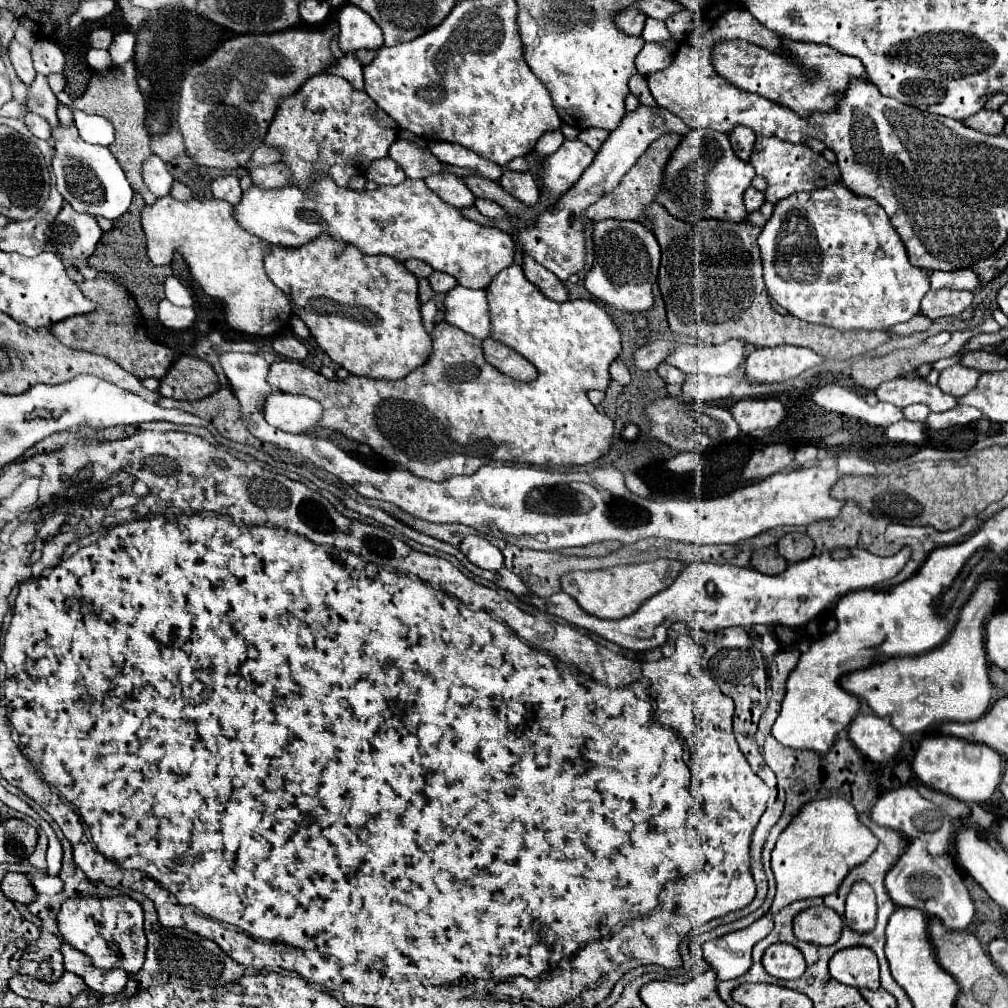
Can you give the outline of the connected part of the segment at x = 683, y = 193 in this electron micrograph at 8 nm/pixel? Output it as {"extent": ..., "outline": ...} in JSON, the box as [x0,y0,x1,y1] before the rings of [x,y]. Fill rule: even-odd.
{"extent":[657,130,755,224],"outline":[[[691,130],[675,154],[671,154],[661,192],[657,192],[657,202],[677,220],[697,224],[699,220],[727,220],[743,222],[747,210],[743,206],[743,192],[751,186],[755,170],[749,162],[743,162],[735,156],[729,136],[715,130]]]}

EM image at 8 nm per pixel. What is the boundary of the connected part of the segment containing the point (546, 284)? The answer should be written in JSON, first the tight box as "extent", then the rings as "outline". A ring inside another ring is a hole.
{"extent":[523,256,567,302],"outline":[[[529,256],[523,258],[523,272],[525,272],[527,280],[533,282],[547,298],[557,300],[557,302],[565,302],[567,300],[565,284],[553,272],[549,272],[541,264],[537,264],[533,258],[529,258]]]}

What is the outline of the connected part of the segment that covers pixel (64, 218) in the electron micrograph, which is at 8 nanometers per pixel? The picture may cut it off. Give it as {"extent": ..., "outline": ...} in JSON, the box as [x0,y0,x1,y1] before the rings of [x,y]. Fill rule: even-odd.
{"extent":[47,204,103,278],"outline":[[[63,204],[61,212],[49,224],[47,244],[65,260],[69,260],[85,278],[97,278],[99,272],[87,264],[103,230],[91,214],[79,214],[71,204]]]}

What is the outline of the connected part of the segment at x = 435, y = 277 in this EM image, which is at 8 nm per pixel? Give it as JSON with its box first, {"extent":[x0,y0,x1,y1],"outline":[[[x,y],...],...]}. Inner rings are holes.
{"extent":[429,272,457,294],"outline":[[[433,272],[433,274],[429,276],[429,282],[431,282],[431,288],[433,288],[435,292],[443,292],[443,294],[457,286],[457,280],[455,280],[451,274],[445,274],[445,272]]]}

